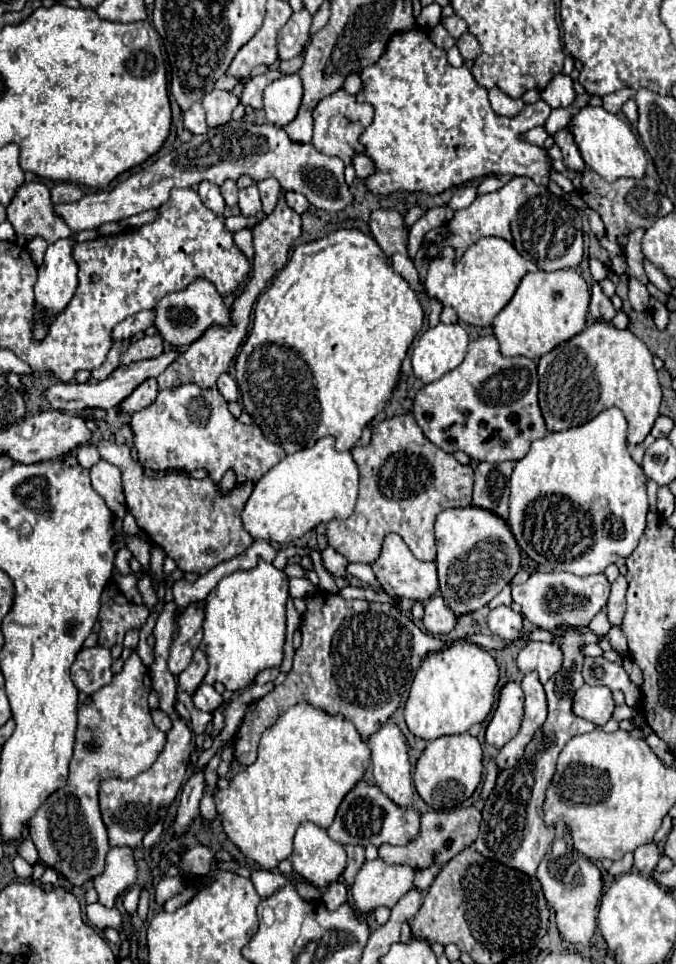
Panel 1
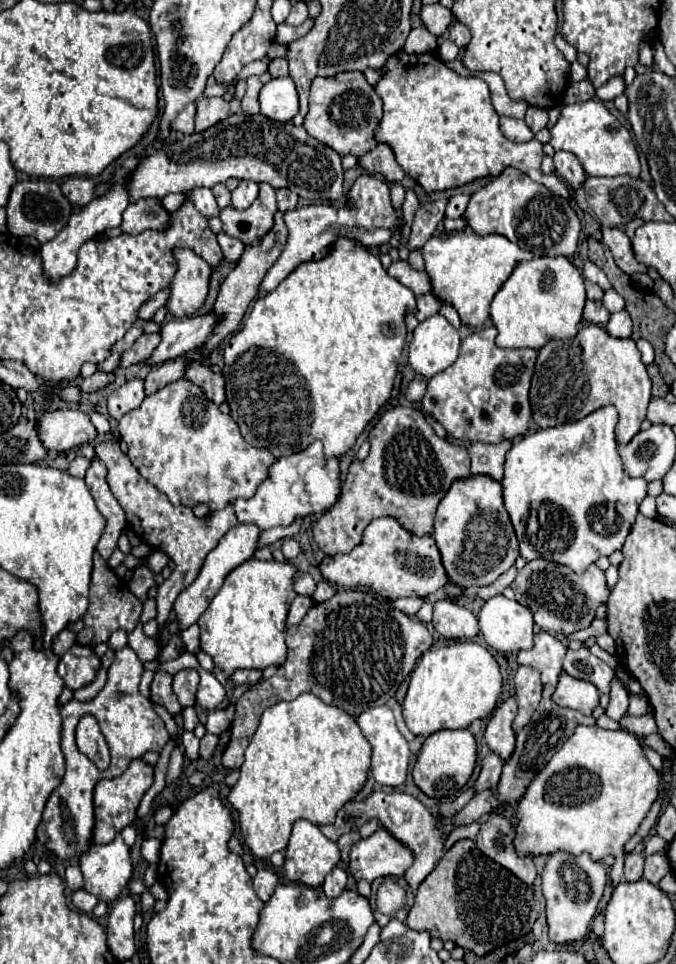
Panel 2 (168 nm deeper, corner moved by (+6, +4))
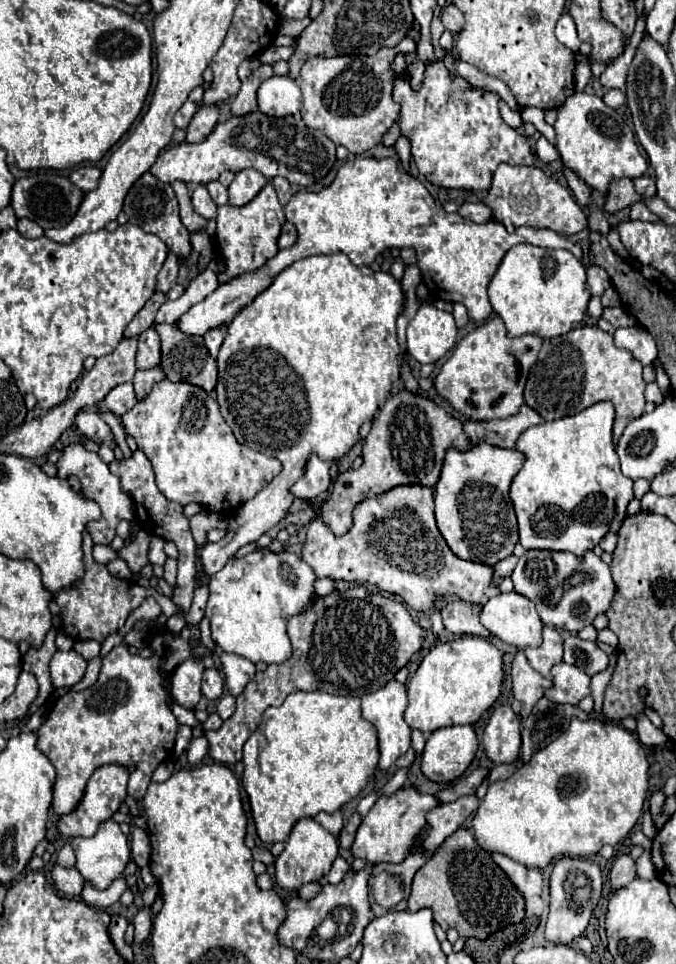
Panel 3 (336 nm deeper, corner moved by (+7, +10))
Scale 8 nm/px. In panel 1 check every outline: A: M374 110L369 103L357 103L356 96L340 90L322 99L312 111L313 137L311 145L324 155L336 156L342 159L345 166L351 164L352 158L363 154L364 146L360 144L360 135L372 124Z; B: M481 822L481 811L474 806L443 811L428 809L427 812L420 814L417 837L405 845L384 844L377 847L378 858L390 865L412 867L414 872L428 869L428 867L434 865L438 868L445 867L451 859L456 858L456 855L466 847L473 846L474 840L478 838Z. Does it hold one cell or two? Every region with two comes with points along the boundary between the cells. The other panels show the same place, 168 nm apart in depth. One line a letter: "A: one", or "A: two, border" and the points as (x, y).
A: one
B: one

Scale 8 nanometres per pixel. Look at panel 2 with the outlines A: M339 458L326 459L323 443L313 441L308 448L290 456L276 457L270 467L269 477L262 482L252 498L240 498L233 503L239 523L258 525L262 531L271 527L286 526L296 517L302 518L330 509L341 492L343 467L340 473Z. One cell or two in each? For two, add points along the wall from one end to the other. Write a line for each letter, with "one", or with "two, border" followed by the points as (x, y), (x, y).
A: one

